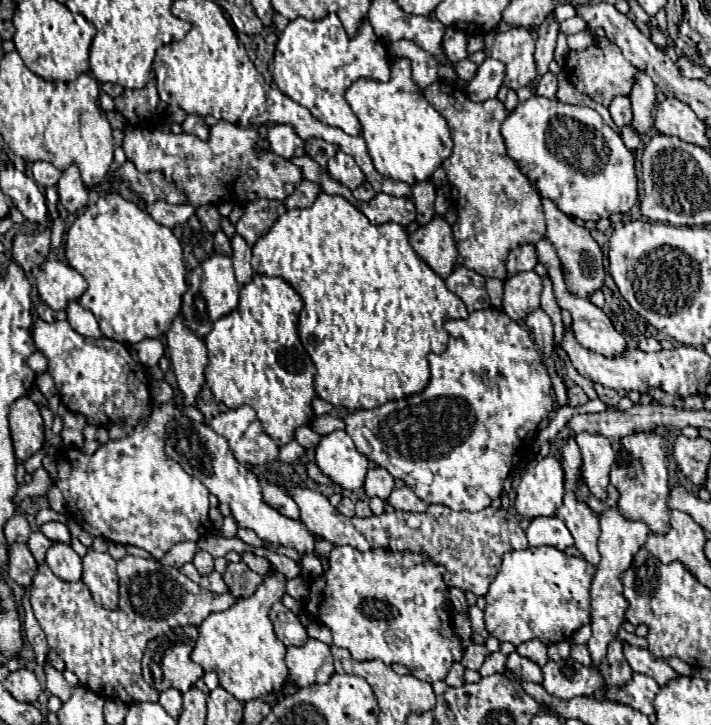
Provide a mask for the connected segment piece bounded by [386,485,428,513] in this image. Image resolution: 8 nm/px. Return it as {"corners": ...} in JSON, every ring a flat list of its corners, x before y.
{"corners":[[402,487,402,489,392,489,392,493,390,493,390,497,386,499,386,503,388,505,392,505,394,509,400,509,400,511,412,511,412,513,416,513,416,511,424,511,428,505,424,503,424,501,420,501,418,497,416,497,416,493,410,489,410,487]]}

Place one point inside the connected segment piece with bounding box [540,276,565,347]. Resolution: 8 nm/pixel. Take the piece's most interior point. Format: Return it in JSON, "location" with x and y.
{"location":[548,303]}

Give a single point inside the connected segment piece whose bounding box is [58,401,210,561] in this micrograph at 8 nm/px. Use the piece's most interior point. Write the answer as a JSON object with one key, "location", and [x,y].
{"location":[130,492]}

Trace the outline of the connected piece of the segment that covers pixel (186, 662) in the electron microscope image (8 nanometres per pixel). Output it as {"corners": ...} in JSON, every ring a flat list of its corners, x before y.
{"corners":[[196,625,174,627,174,629,170,629,168,635,152,639,148,643,148,647,144,651,144,659,142,659,142,673,144,673,144,679,148,681,148,685,152,685,158,691,174,687,174,689,186,693,204,675,204,669,190,659,190,653,196,645,196,639,198,639]]}

